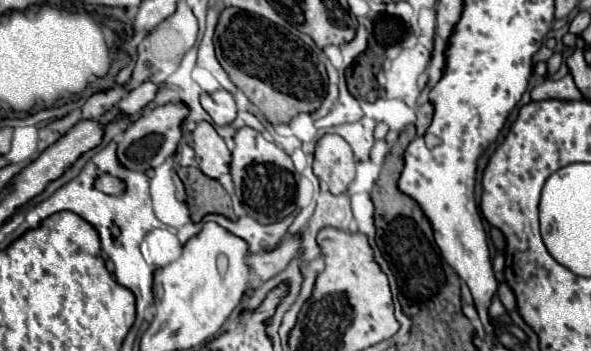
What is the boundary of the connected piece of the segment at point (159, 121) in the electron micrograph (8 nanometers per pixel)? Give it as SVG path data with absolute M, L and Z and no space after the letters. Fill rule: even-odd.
M179 102L157 106L149 114L139 116L133 124L129 124L123 140L117 144L117 158L121 166L137 172L145 172L149 168L161 166L169 156L175 154L177 142L181 140L181 122L185 116L187 116L187 108Z

